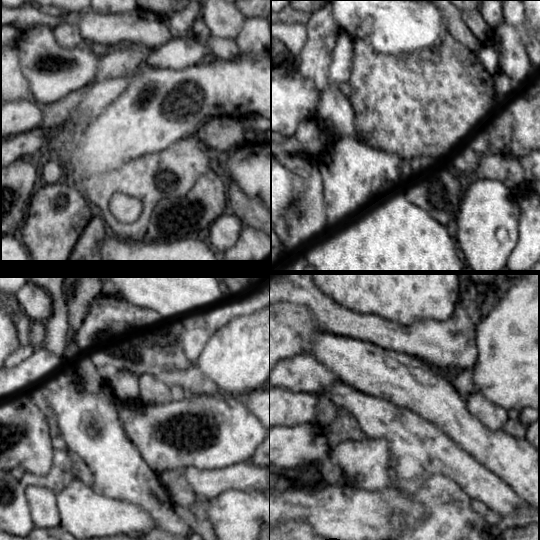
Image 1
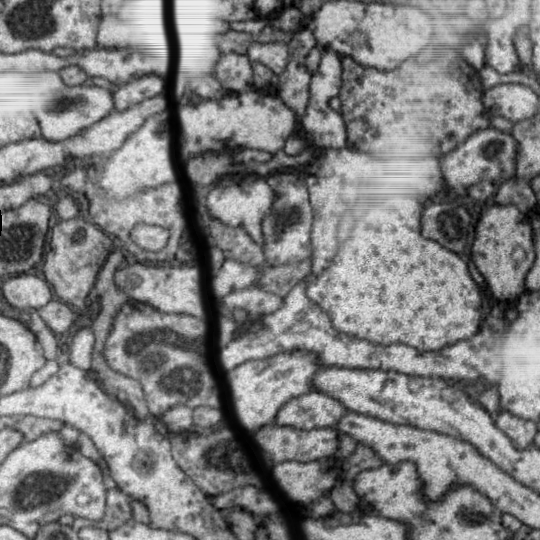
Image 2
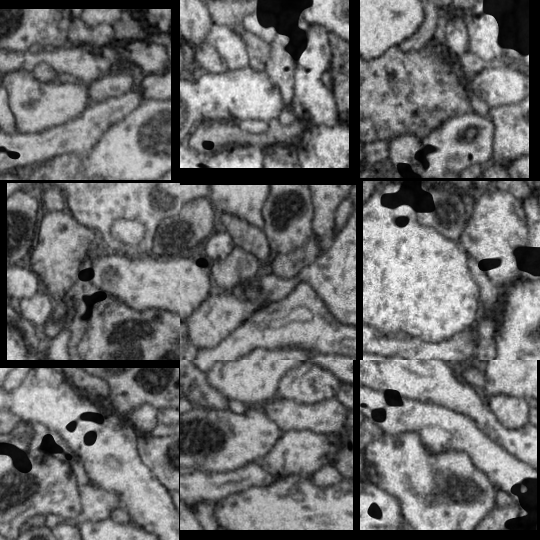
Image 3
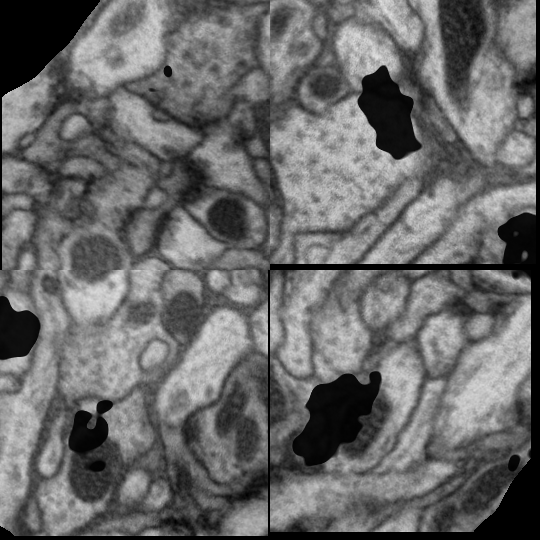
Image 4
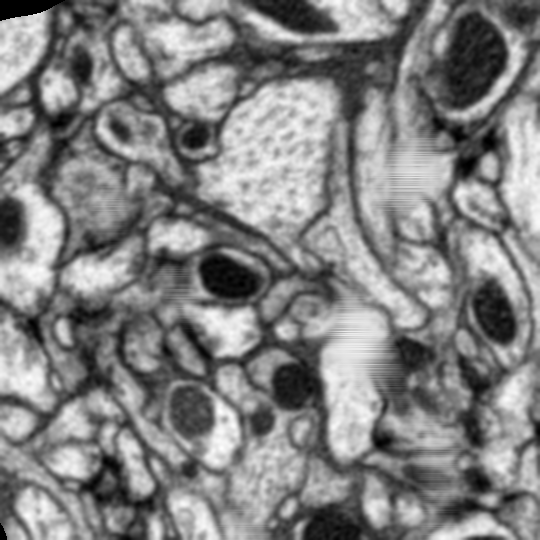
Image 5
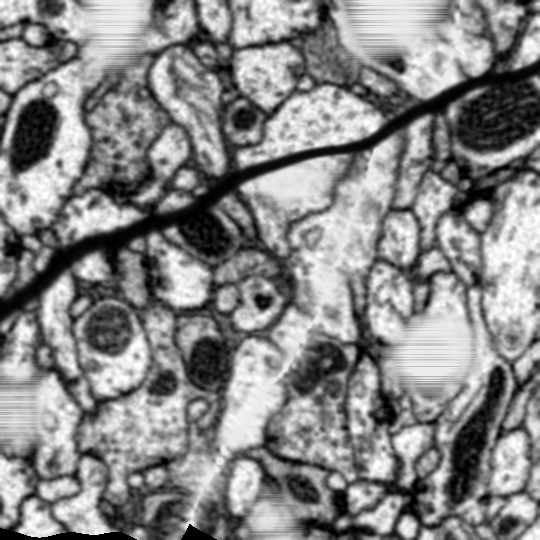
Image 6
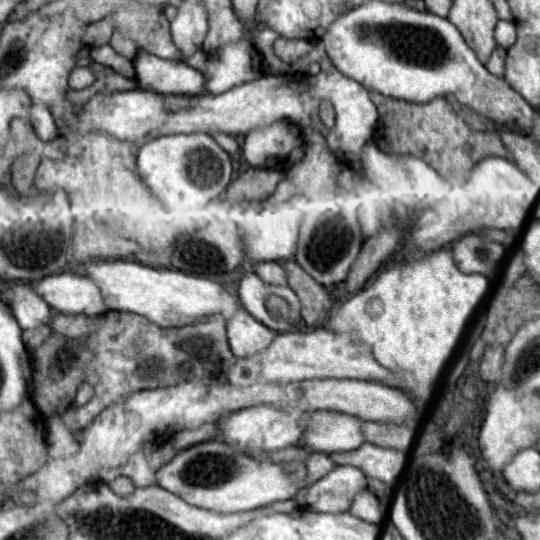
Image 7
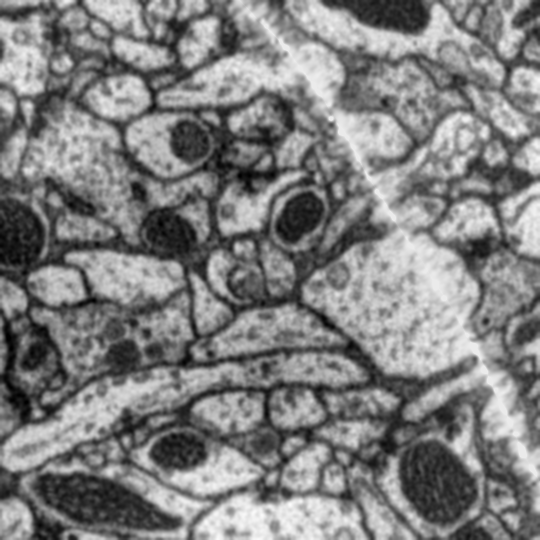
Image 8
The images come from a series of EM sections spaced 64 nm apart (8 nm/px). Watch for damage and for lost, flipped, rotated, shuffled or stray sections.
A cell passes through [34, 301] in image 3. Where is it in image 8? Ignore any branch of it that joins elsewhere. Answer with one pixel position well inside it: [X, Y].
[12, 298]

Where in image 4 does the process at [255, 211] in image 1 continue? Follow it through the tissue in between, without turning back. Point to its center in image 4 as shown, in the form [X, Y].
[234, 259]

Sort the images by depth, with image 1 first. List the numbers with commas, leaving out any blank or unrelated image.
1, 2, 3, 4, 5, 6, 7, 8

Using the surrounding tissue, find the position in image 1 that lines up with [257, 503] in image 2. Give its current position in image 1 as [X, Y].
[198, 485]

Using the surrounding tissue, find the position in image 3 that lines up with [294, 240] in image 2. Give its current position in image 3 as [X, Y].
[295, 227]

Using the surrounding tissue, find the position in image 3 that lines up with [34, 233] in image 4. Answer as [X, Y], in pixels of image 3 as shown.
[153, 76]

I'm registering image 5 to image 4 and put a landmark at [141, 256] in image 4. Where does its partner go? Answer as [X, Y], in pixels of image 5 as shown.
[209, 376]

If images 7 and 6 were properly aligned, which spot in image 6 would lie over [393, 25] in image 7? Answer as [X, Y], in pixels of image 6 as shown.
[13, 156]

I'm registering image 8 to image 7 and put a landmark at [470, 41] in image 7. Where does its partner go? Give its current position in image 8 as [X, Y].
[446, 0]

